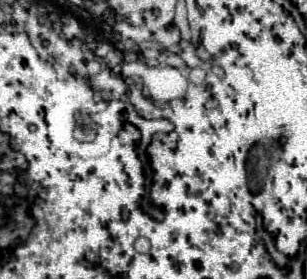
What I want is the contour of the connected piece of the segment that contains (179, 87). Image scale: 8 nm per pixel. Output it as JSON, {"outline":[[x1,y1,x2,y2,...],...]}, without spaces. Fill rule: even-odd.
{"outline":[[170,66,148,68,144,84,146,84,146,87,142,86,142,88,148,92,148,96,152,96,154,100,162,100,157,101,158,104,166,104,166,106,174,98,184,98,186,88,188,88,188,80,186,80,184,72,180,72,176,68,170,68]]}

